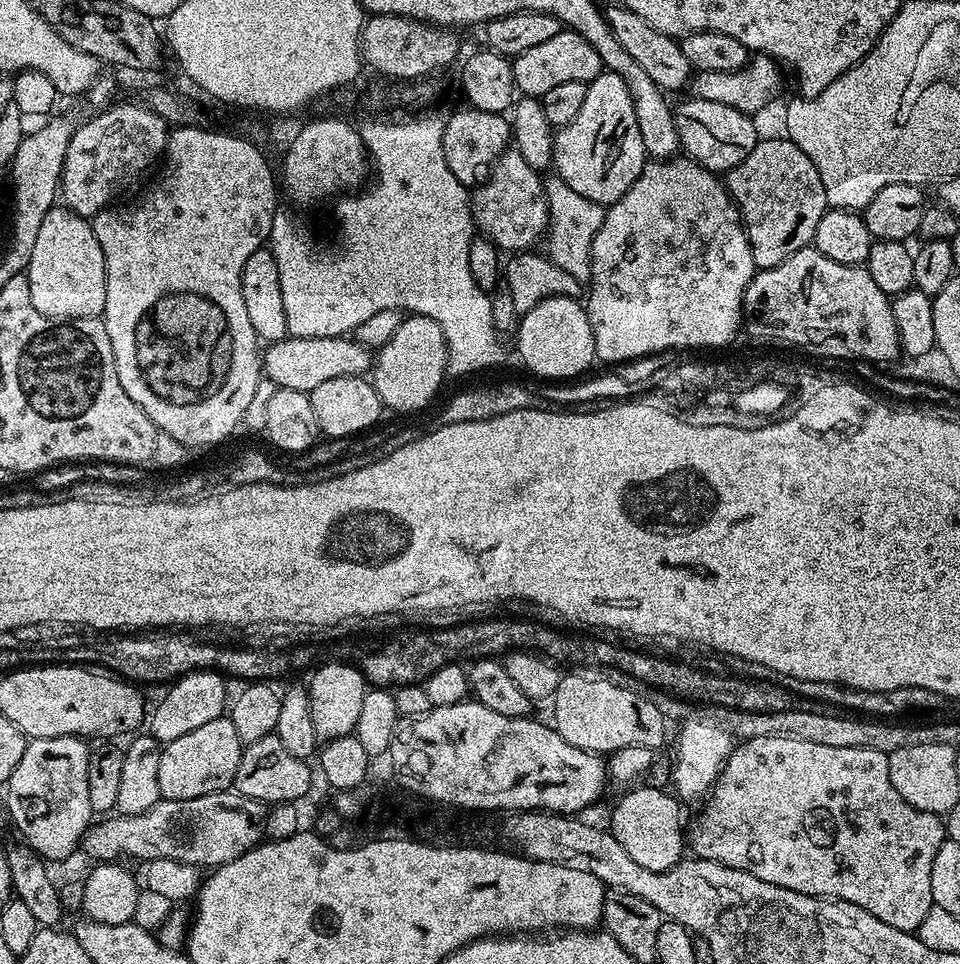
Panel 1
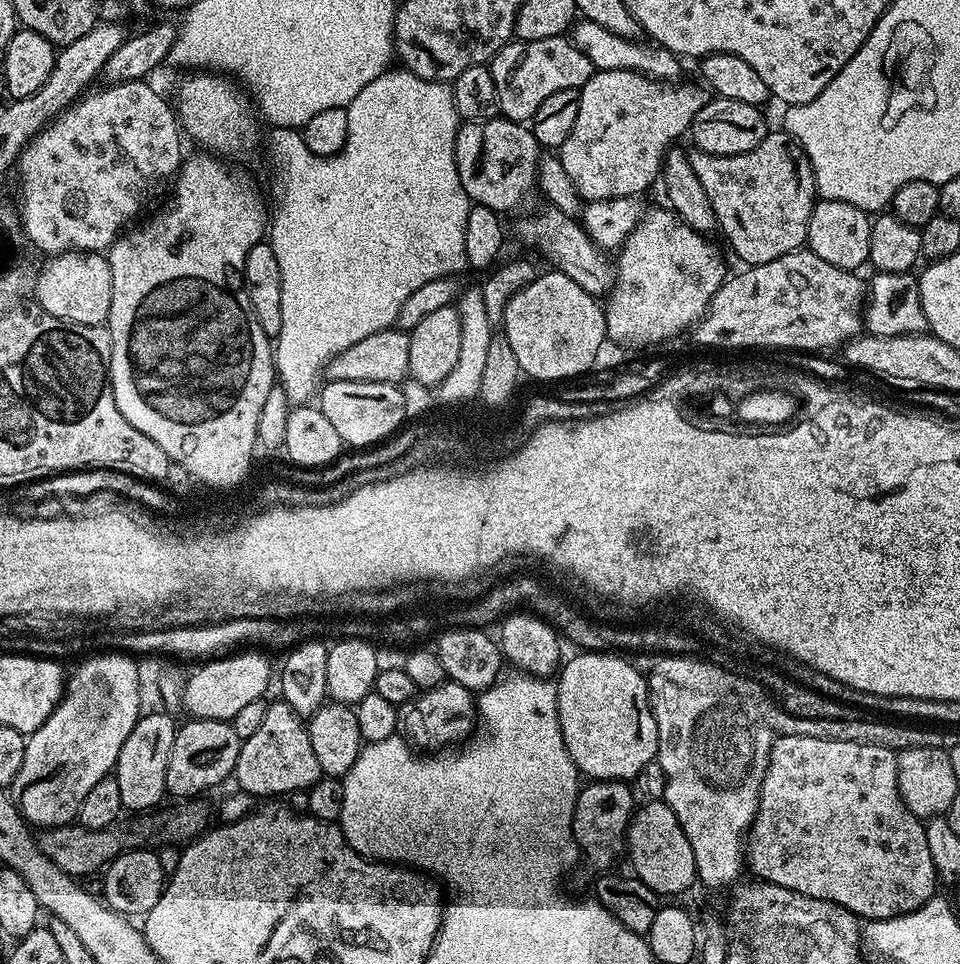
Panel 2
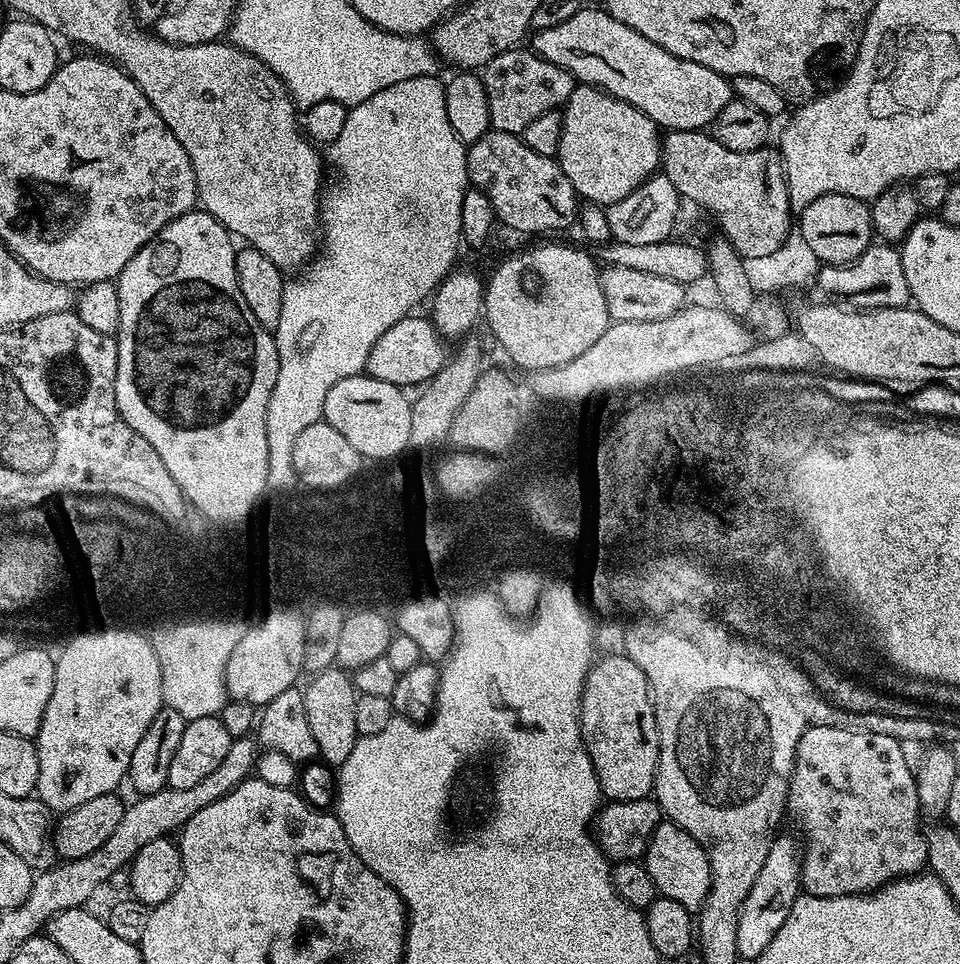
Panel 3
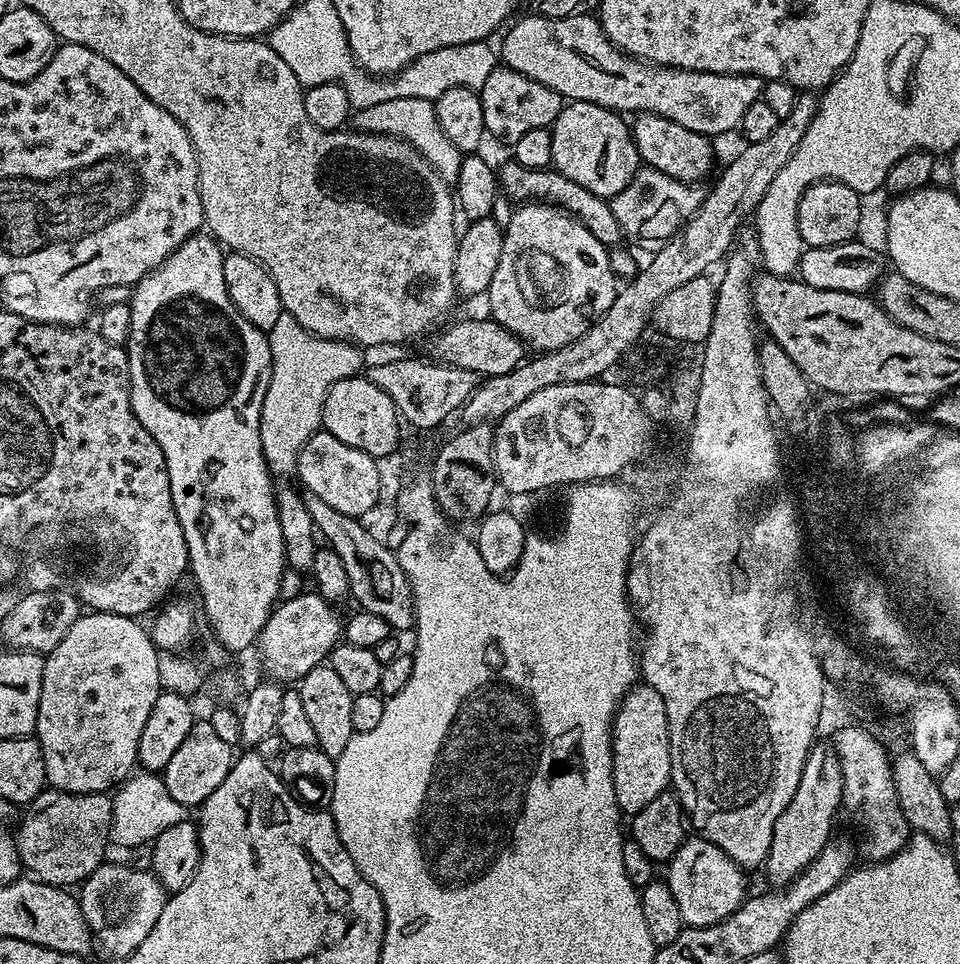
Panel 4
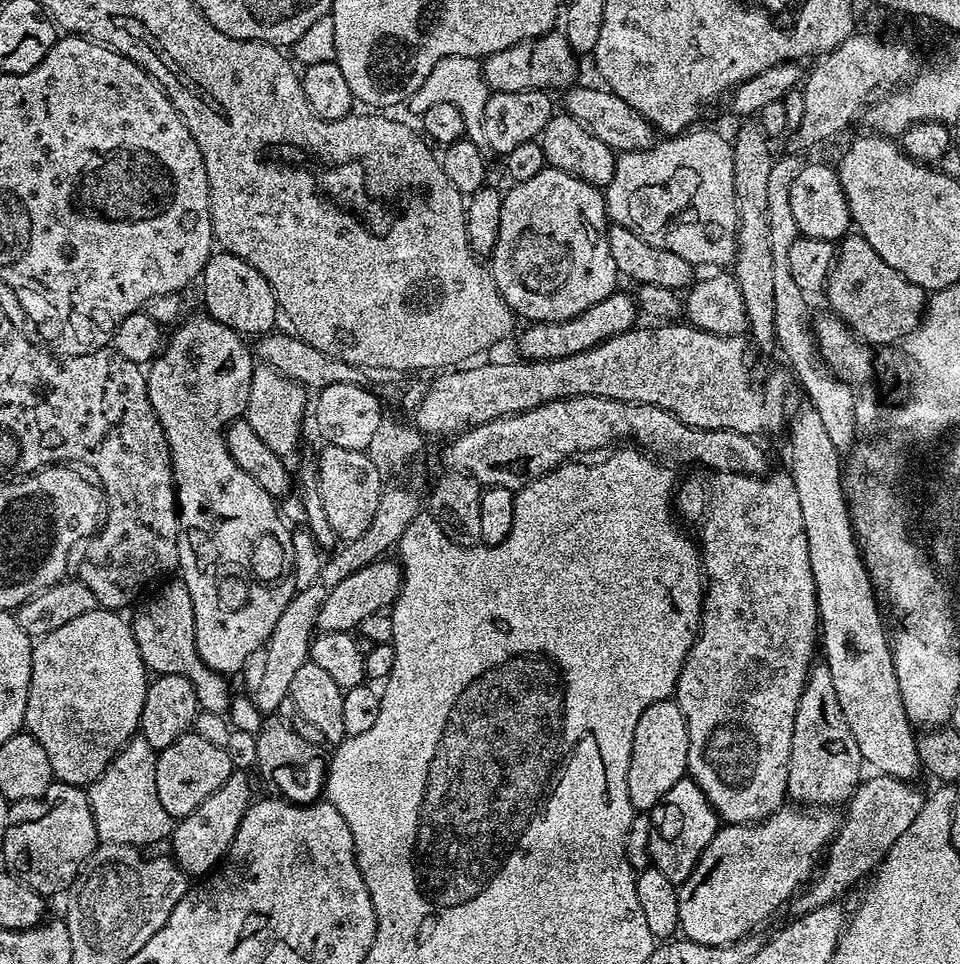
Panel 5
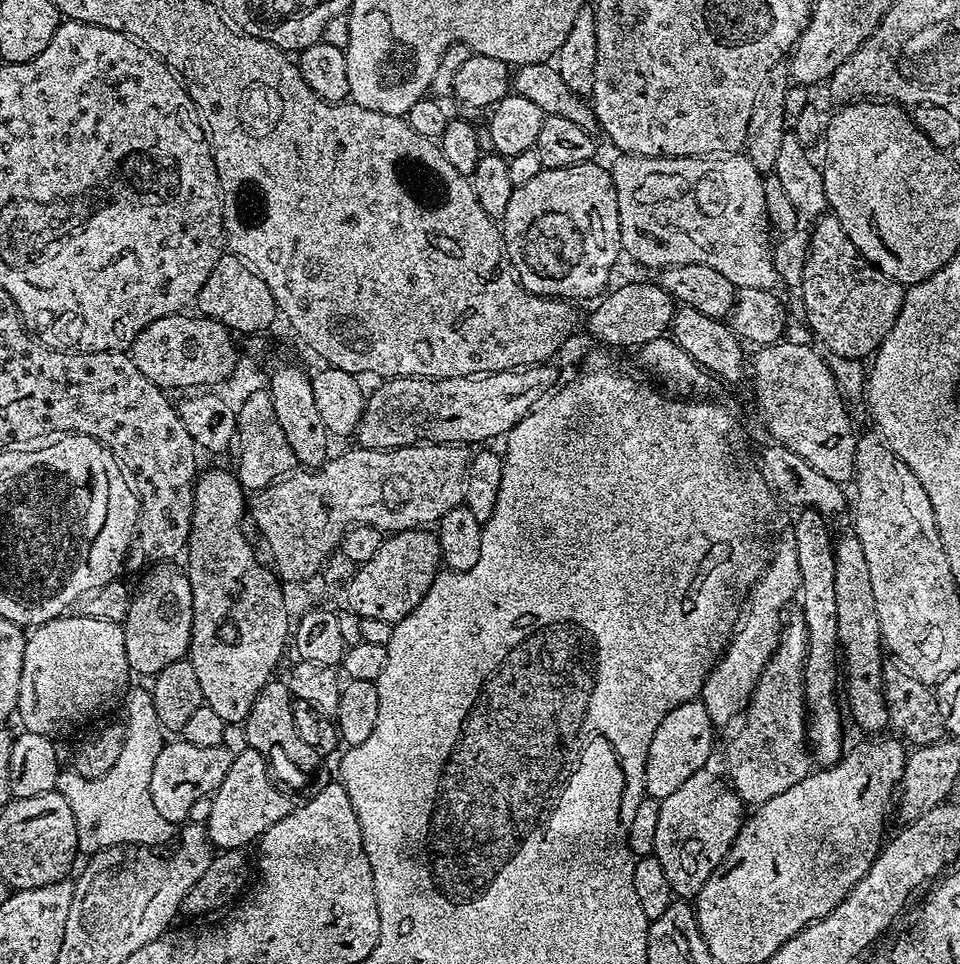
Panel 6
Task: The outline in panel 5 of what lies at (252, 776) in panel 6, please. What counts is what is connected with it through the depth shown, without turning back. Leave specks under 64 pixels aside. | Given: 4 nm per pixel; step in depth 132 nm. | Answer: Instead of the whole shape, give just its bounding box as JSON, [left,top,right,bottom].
[170,770,254,877]

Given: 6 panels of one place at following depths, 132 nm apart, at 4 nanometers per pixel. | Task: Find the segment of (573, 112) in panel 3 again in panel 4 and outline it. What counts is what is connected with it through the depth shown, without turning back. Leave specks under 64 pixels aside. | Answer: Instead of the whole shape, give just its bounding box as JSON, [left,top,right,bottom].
[551,100,641,198]

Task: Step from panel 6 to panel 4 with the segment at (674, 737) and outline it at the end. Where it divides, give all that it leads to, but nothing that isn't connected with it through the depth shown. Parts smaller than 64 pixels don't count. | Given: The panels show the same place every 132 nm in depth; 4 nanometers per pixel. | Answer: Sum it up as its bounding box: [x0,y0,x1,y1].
[612,682,672,818]

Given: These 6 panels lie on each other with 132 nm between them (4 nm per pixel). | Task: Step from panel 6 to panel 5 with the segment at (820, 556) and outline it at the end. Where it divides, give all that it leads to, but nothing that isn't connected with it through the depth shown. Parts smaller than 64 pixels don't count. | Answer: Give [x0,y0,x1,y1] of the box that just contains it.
[787,662,864,808]

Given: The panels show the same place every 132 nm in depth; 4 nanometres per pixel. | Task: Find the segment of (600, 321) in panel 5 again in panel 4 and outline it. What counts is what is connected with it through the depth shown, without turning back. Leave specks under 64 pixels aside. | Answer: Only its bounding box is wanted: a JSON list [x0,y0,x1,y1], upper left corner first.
[431,318,526,378]

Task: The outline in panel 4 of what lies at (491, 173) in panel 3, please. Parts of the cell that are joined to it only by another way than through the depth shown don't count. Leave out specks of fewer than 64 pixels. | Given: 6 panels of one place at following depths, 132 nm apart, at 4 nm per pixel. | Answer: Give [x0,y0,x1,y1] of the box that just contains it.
[498,162,622,246]

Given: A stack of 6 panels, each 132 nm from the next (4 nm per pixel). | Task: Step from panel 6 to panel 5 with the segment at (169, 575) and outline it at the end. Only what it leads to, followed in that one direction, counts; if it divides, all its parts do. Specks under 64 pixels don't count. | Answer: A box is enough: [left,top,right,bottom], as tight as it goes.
[132,580,232,715]

